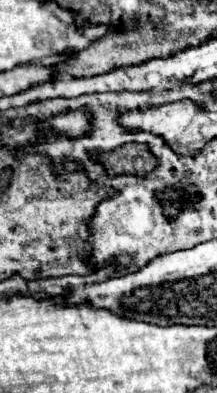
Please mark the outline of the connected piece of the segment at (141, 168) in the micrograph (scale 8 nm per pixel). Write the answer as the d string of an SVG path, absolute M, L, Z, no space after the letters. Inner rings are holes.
M124 144L112 152L100 156L110 176L116 174L148 174L156 166L156 158L144 144Z

